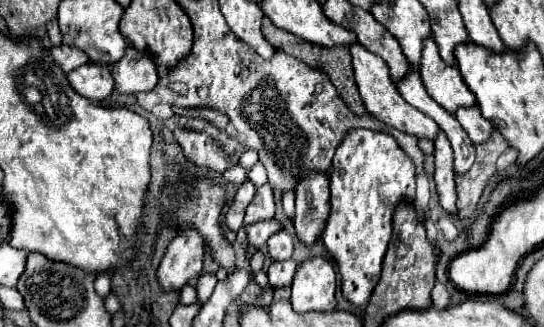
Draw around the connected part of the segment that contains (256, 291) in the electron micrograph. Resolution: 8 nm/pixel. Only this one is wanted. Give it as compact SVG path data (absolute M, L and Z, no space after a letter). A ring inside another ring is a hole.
M250 282L248 288L240 296L240 304L244 306L258 306L258 308L268 308L272 302L272 288L262 290L256 282Z

